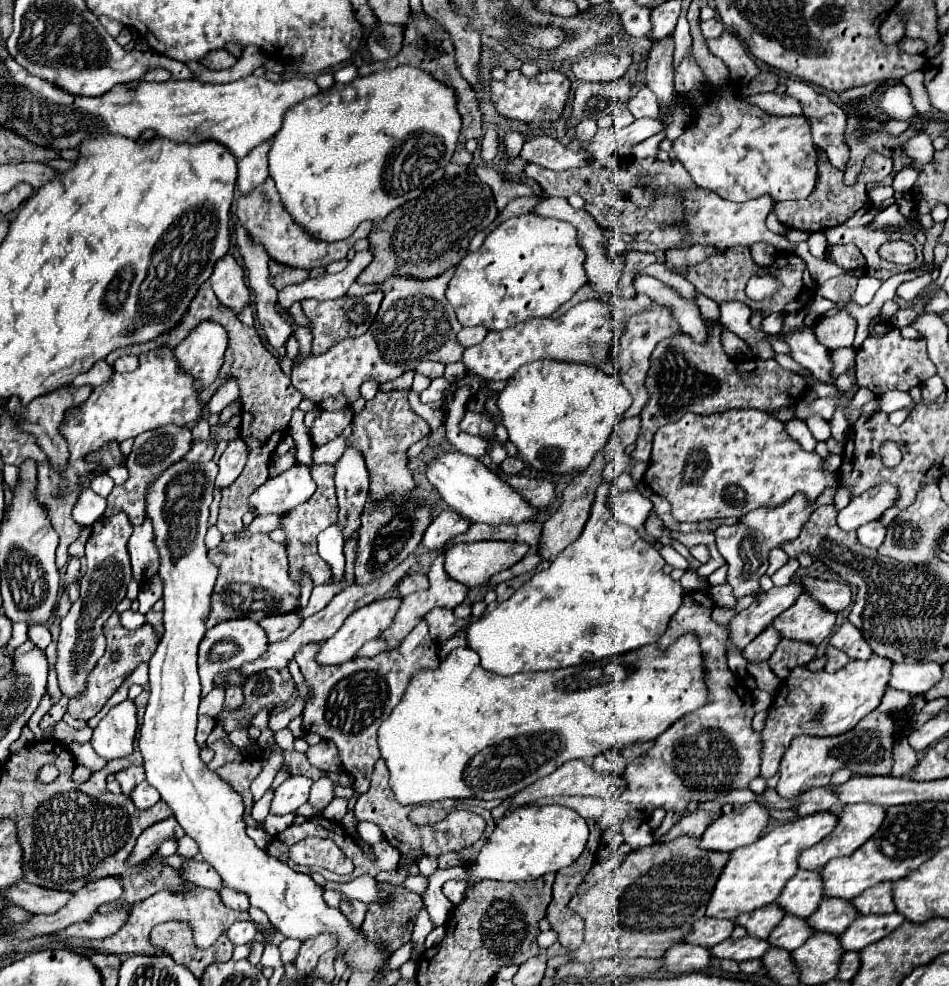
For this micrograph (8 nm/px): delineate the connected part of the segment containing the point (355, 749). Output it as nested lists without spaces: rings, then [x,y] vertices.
[[[423,620],[401,640],[401,648],[381,652],[373,658],[353,658],[339,666],[321,666],[315,660],[317,648],[321,648],[321,642],[309,642],[295,654],[301,674],[311,688],[311,698],[303,710],[303,728],[305,732],[331,740],[339,748],[345,772],[355,780],[355,790],[363,794],[369,788],[373,764],[381,758],[377,730],[385,714],[391,714],[391,710],[401,702],[413,674],[435,670],[441,664],[435,652],[437,644],[429,638],[429,628]]]

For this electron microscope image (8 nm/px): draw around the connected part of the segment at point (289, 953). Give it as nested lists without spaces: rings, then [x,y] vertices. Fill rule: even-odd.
[[[283,940],[279,944],[279,950],[281,950],[281,958],[283,962],[291,962],[295,956],[297,956],[297,950],[299,950],[301,942],[293,942],[293,940]]]

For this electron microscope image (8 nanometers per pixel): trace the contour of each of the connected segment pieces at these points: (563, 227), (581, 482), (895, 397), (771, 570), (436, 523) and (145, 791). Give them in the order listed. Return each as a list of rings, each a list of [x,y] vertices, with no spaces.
[[[521,214],[501,222],[483,242],[477,252],[467,254],[455,268],[453,278],[447,284],[447,300],[451,302],[457,320],[463,326],[487,326],[489,330],[505,330],[523,322],[529,316],[551,316],[561,304],[565,304],[585,282],[583,268],[585,254],[577,244],[577,232],[569,222],[555,218],[541,218],[537,214]]]
[[[613,446],[607,448],[607,452],[601,454],[603,456],[603,464],[601,464],[601,458],[597,458],[595,462],[589,464],[589,468],[585,472],[581,472],[579,476],[575,476],[571,480],[571,484],[563,490],[563,500],[561,500],[561,506],[557,508],[557,512],[543,524],[543,532],[541,532],[541,540],[539,540],[539,556],[543,560],[553,560],[559,552],[563,552],[571,542],[575,542],[589,518],[589,510],[591,510],[591,504],[595,500],[595,490],[599,488],[599,484],[603,482],[603,470],[605,470],[605,462],[613,456]]]
[[[889,392],[889,394],[883,394],[881,396],[881,410],[887,414],[895,412],[895,410],[900,410],[905,407],[913,407],[916,405],[915,400],[911,398],[909,392]]]
[[[773,548],[773,550],[769,552],[769,568],[767,568],[767,574],[773,576],[787,560],[789,560],[789,556],[785,556],[785,554],[781,552],[781,548]]]
[[[441,510],[435,520],[429,524],[425,536],[423,536],[423,548],[427,552],[439,552],[439,548],[453,536],[463,534],[469,528],[469,522],[465,518],[461,518],[455,510]]]
[[[141,782],[141,784],[133,790],[133,794],[131,794],[129,798],[133,800],[135,806],[139,806],[139,810],[151,808],[153,804],[159,802],[159,794],[157,794],[157,790],[155,790],[153,786],[149,786],[147,782]]]

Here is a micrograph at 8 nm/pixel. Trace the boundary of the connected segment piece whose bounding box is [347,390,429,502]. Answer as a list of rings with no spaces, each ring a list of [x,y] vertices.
[[[391,390],[377,394],[367,402],[365,410],[355,416],[355,430],[347,444],[357,446],[367,462],[371,476],[371,496],[381,502],[393,494],[407,494],[415,484],[407,468],[407,448],[429,434],[429,424],[409,408],[407,390]]]

